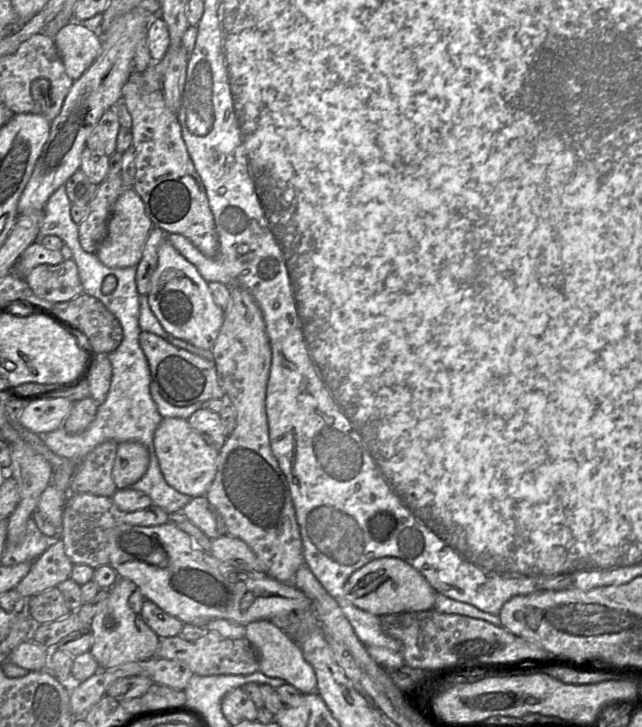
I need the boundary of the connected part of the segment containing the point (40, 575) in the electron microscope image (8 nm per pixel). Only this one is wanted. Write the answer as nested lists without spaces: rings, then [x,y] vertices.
[[[56,537],[46,551],[33,561],[30,571],[15,590],[27,599],[57,587],[70,578],[73,565],[66,555],[63,541]]]

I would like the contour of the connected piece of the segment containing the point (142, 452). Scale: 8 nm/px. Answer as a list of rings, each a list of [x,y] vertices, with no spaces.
[[[127,441],[118,444],[112,477],[118,490],[138,482],[149,466],[149,452],[139,442]]]

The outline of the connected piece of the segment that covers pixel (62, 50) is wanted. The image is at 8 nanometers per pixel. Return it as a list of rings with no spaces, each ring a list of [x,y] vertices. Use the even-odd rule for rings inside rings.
[[[71,21],[53,37],[67,75],[73,80],[79,79],[94,63],[101,53],[101,36],[88,30],[81,22]]]

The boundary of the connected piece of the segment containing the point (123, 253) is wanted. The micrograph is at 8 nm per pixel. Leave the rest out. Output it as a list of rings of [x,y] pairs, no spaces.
[[[128,188],[116,200],[108,220],[108,234],[95,254],[110,268],[137,266],[142,257],[145,241],[153,227],[142,199],[134,188]]]

